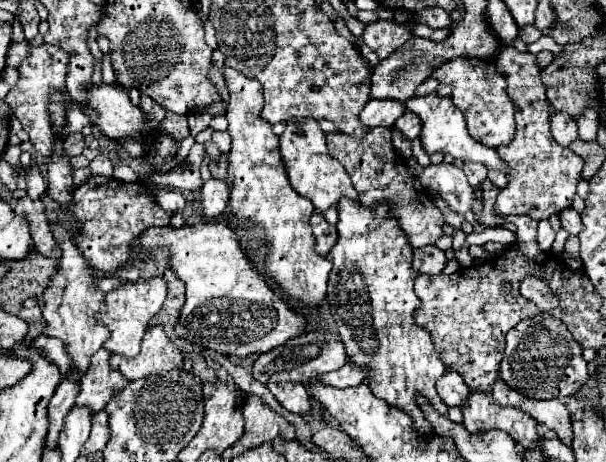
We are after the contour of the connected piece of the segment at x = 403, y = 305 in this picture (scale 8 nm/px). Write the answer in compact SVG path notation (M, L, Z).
M341 197L337 213L339 237L335 249L327 255L333 263L327 301L347 355L351 363L369 367L369 387L379 399L411 415L419 433L431 435L431 423L417 405L417 393L441 415L447 415L447 405L435 391L435 381L445 373L445 365L435 351L431 333L415 323L415 311L421 301L413 291L417 271L411 267L413 247L409 237L389 215L385 201L375 207L363 207L359 201Z

